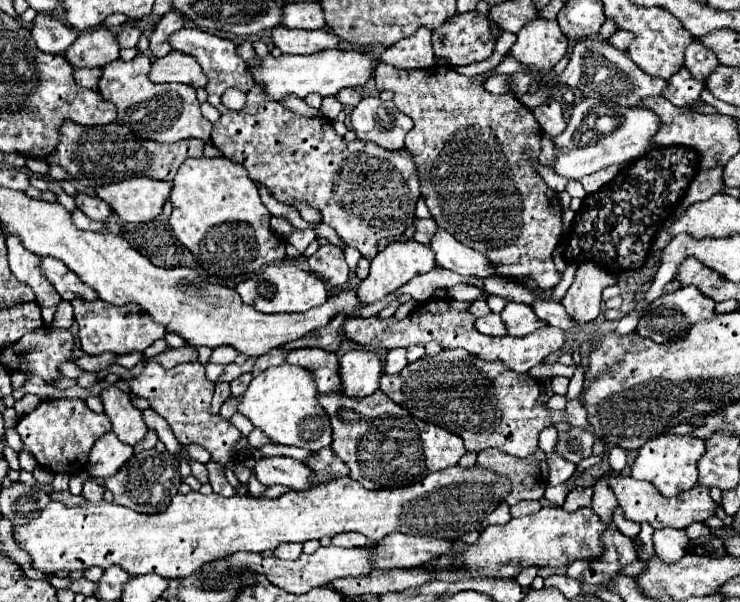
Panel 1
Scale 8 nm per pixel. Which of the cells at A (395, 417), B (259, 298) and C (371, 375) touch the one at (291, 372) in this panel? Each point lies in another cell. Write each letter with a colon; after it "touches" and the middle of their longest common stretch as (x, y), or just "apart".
A: touches (326, 415)
B: apart
C: apart

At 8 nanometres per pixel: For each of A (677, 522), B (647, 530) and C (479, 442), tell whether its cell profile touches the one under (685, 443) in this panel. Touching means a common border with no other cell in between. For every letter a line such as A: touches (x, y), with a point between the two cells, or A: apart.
A: touches (657, 487)
B: apart
C: apart

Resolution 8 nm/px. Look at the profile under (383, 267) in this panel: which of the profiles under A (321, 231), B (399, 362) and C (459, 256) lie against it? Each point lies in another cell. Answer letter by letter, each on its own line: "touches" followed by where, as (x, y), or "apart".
A: apart
B: apart
C: touches (434, 253)

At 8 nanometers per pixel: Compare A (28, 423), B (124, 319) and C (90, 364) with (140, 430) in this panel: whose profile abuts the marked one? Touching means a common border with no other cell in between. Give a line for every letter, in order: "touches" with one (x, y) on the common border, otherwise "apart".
A: touches (109, 419)
B: apart
C: apart

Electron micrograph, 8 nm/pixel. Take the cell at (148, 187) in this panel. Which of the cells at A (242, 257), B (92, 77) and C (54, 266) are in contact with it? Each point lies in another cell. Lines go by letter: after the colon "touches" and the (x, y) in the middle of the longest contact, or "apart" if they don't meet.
A: touches (171, 190)
B: apart
C: apart

